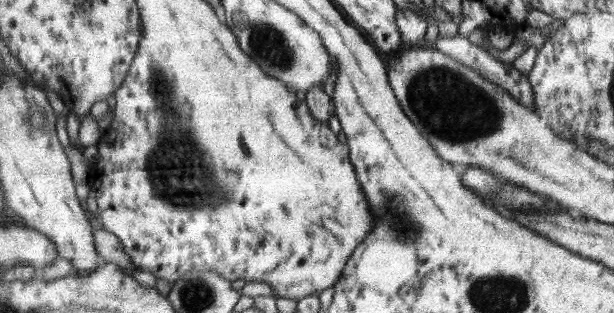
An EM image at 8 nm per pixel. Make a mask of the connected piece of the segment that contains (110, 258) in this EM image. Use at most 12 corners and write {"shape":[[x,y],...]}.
{"shape":[[104,227],[95,231],[103,263],[119,265],[127,274],[141,270],[118,237]]}

